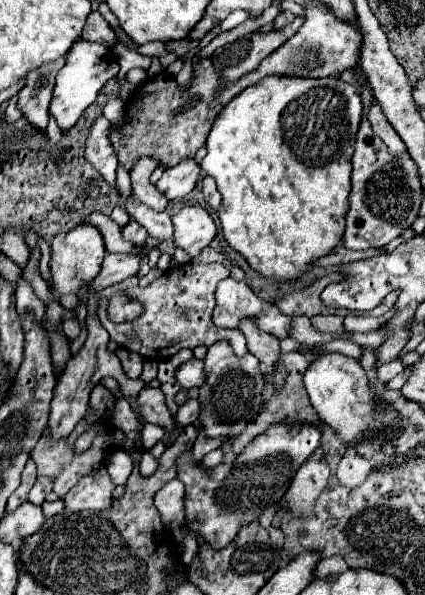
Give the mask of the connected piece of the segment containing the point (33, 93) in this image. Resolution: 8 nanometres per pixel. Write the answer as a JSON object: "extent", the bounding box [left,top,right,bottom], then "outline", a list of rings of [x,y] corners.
{"extent":[18,58,66,132],"outline":[[[58,58],[58,60],[52,60],[44,66],[40,66],[38,70],[28,72],[26,84],[18,92],[18,108],[20,108],[22,116],[32,126],[36,126],[40,132],[46,132],[46,126],[50,120],[48,106],[50,106],[56,74],[64,66],[64,62],[66,62],[66,58]]]}

